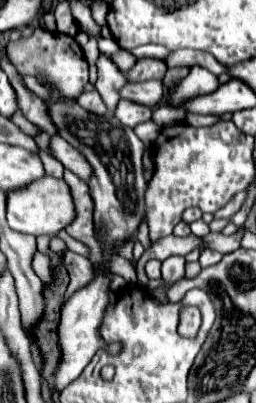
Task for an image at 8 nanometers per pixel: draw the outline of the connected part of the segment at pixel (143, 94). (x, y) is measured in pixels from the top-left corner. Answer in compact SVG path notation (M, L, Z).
M126 82L120 88L120 98L144 104L144 106L156 106L164 98L164 86L162 82Z

